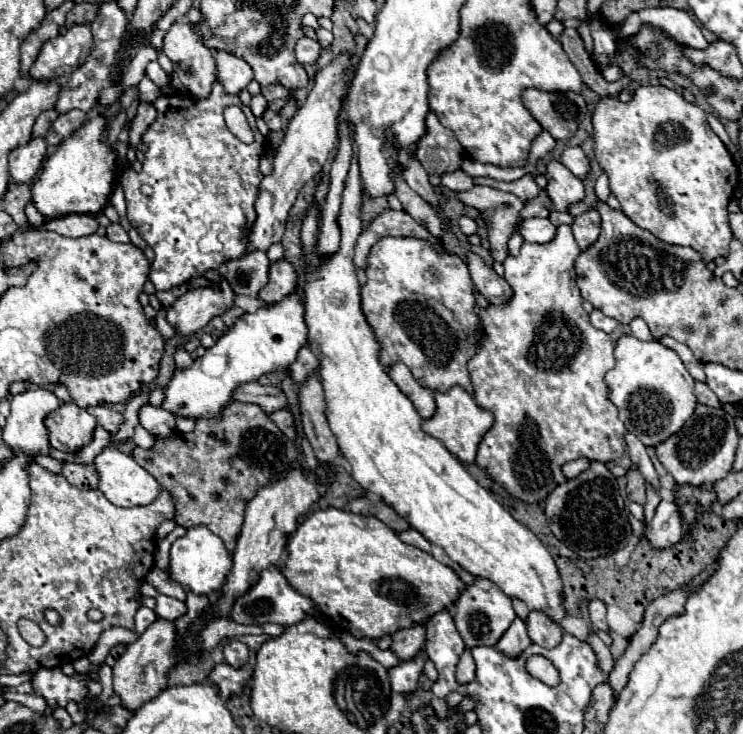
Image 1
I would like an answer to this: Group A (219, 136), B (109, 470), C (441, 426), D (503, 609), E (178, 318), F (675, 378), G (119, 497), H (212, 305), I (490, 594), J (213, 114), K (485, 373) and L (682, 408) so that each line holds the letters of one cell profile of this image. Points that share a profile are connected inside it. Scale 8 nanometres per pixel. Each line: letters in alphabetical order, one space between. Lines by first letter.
A J
B G
C
D I
E H
F L
K

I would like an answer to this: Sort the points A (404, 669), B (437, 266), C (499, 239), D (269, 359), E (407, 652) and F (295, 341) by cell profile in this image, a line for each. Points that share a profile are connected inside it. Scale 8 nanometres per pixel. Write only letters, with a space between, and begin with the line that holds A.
A
B
C
D F
E

